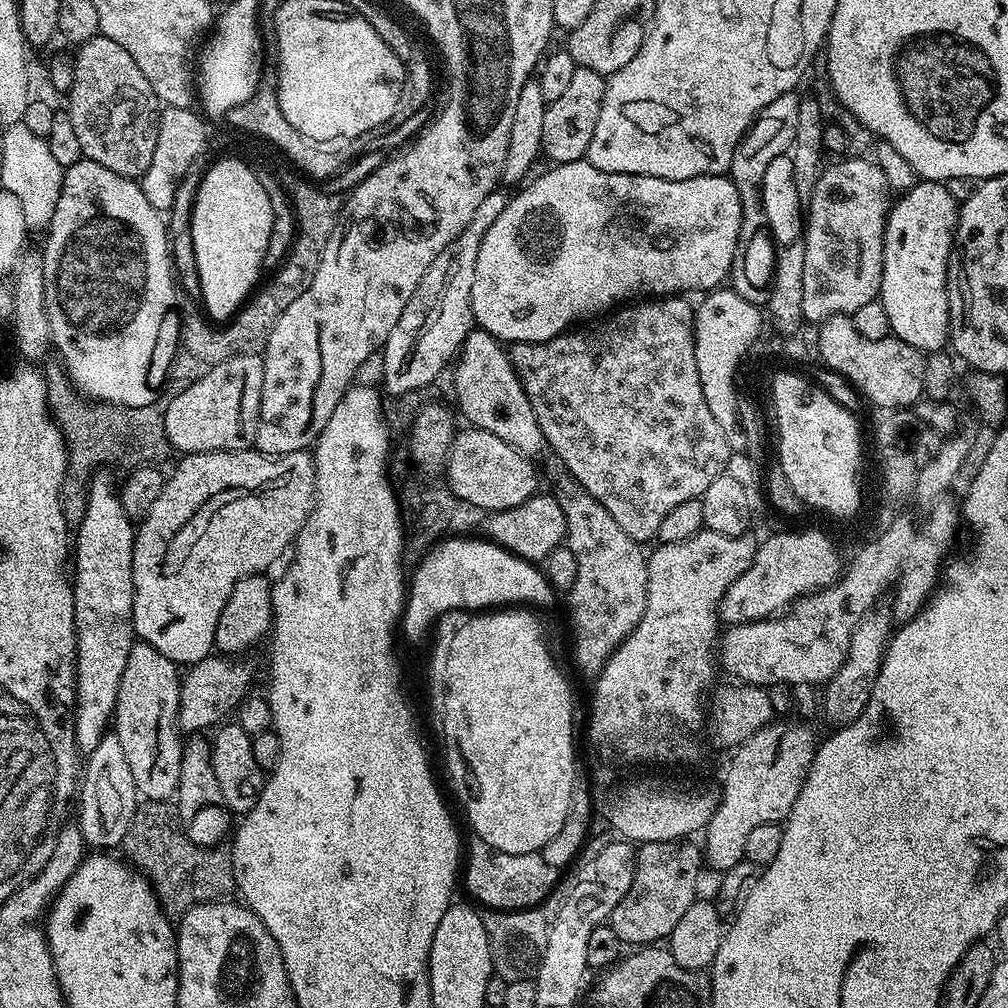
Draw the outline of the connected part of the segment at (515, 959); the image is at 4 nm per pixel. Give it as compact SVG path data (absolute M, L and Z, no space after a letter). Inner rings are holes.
M548 896L533 908L522 908L519 912L502 912L499 908L484 908L480 912L482 926L486 926L486 938L490 942L492 971L506 981L518 982L535 977L542 954L546 950L546 938L550 938L550 926L562 910L562 899Z

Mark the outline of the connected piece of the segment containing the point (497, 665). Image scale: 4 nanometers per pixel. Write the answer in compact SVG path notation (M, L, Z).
M516 610L513 616L492 614L488 620L476 620L474 626L462 629L458 643L453 645L450 667L446 670L446 683L450 691L446 694L446 738L447 745L453 744L460 755L462 763L468 767L468 776L456 776L452 780L452 788L458 799L464 803L464 812L468 815L468 824L475 835L481 836L494 850L506 854L530 854L539 852L562 830L562 822L566 822L566 814L570 810L572 787L578 779L576 772L576 744L572 741L572 708L568 703L572 700L572 688L566 677L560 673L548 644L544 641L544 632L540 629L540 620L535 611Z

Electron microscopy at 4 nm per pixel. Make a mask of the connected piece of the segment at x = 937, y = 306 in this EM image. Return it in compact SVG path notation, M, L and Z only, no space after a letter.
M919 182L891 205L884 231L884 269L878 297L890 318L892 335L914 346L919 352L939 352L949 343L948 331L948 270L954 255L956 224L960 220L958 203L950 196L944 182Z

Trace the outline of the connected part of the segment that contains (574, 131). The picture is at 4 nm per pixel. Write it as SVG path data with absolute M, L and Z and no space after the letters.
M576 68L570 87L560 97L548 101L540 150L545 157L549 156L552 164L565 164L587 157L590 138L594 138L594 126L598 126L605 83L605 77L599 76L594 70Z

